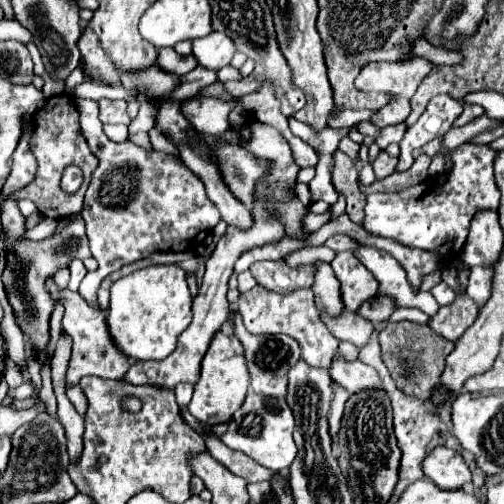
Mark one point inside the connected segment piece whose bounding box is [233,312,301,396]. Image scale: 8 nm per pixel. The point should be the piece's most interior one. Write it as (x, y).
(268, 358)

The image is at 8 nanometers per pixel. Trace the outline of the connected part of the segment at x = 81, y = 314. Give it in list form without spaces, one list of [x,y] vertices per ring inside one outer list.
[[[49,278],[45,282],[45,286],[47,286],[47,292],[51,294],[51,298],[65,306],[63,330],[73,340],[73,354],[71,354],[71,362],[69,362],[69,370],[67,370],[67,384],[69,384],[69,380],[73,380],[73,384],[77,384],[79,378],[83,378],[83,376],[119,380],[127,372],[131,362],[125,360],[125,356],[121,356],[121,352],[117,352],[117,348],[113,348],[113,340],[109,340],[109,332],[105,332],[105,312],[89,308],[87,302],[79,296],[79,292],[71,292],[69,288],[61,290],[53,278]]]

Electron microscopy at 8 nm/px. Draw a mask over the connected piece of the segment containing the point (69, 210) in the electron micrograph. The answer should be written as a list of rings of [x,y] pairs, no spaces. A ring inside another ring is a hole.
[[[65,94],[51,96],[43,104],[43,108],[35,114],[33,122],[35,122],[35,132],[31,136],[29,146],[31,146],[31,154],[35,156],[39,168],[37,168],[35,180],[29,182],[19,192],[15,192],[11,198],[13,200],[29,198],[31,202],[35,202],[37,210],[45,218],[59,220],[59,218],[65,218],[65,216],[71,216],[71,214],[79,214],[81,208],[83,208],[85,190],[89,186],[89,176],[91,176],[93,168],[97,168],[97,158],[89,152],[87,140],[79,132],[77,108],[73,106],[73,100]],[[67,166],[79,166],[83,170],[83,184],[73,194],[63,194],[63,190],[61,190],[61,174],[63,174],[63,168],[67,168]]]

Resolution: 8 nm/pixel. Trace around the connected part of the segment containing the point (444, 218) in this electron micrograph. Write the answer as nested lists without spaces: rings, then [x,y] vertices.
[[[461,144],[451,154],[453,170],[429,178],[425,186],[413,186],[395,194],[369,194],[365,206],[365,222],[363,226],[377,236],[397,240],[401,244],[423,248],[423,250],[439,250],[445,260],[459,254],[467,234],[469,222],[477,210],[499,208],[499,188],[493,178],[493,160],[497,152],[487,146]]]

